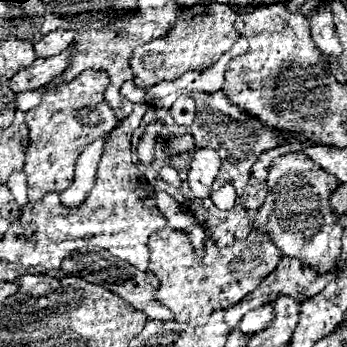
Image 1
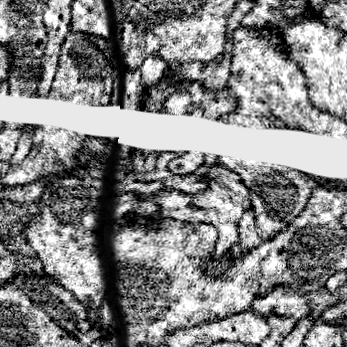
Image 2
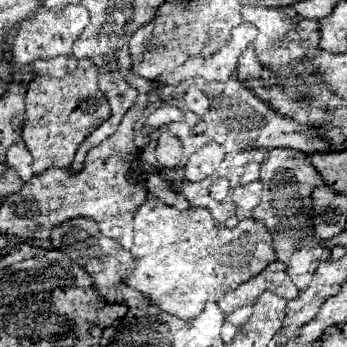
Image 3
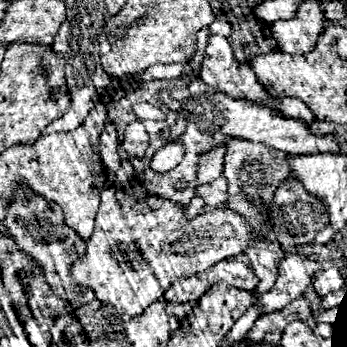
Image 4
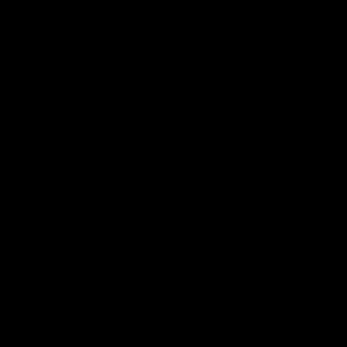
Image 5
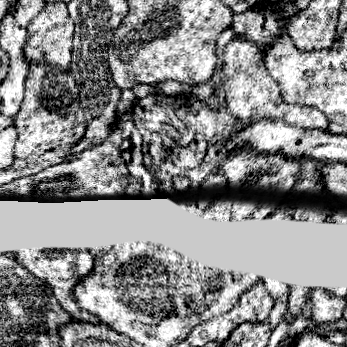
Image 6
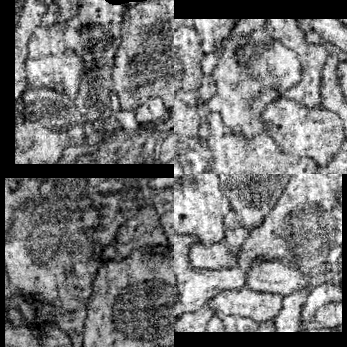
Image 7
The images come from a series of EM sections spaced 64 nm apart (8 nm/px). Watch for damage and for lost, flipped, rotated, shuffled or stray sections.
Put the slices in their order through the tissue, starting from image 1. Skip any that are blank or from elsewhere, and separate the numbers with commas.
1, 3, 4, 6, 2, 7

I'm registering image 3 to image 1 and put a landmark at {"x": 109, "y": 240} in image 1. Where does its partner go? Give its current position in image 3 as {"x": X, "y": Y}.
{"x": 99, "y": 216}

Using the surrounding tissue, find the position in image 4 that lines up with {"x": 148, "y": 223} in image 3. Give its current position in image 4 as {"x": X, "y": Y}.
{"x": 108, "y": 220}

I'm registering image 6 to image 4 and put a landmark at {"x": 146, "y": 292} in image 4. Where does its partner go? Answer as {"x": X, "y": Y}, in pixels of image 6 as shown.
{"x": 169, "y": 334}

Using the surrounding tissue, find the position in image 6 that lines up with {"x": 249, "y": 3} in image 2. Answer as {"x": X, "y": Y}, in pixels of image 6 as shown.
{"x": 234, "y": 21}

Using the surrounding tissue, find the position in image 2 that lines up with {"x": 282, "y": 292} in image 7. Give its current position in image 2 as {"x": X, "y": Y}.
{"x": 272, "y": 317}

